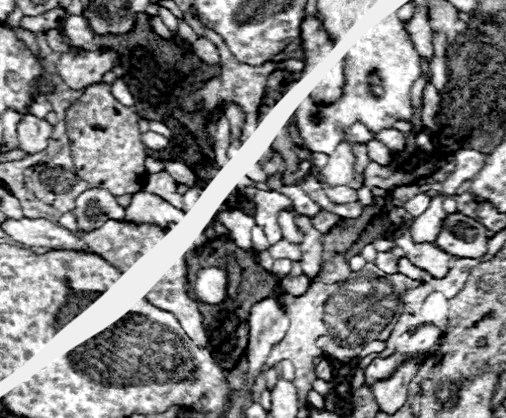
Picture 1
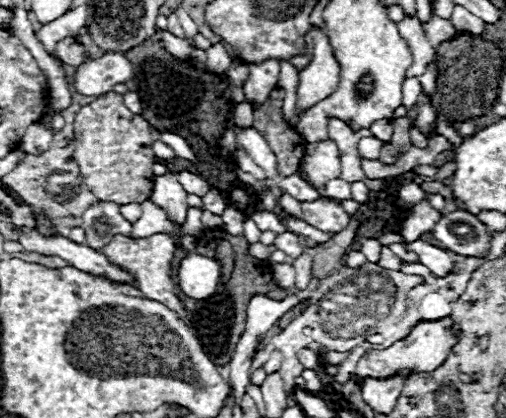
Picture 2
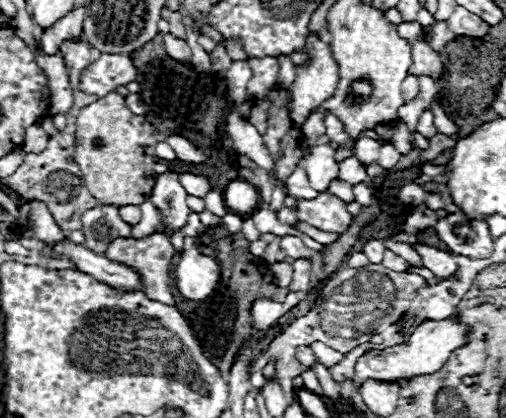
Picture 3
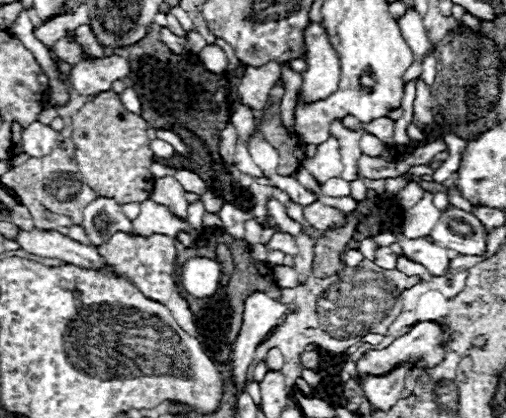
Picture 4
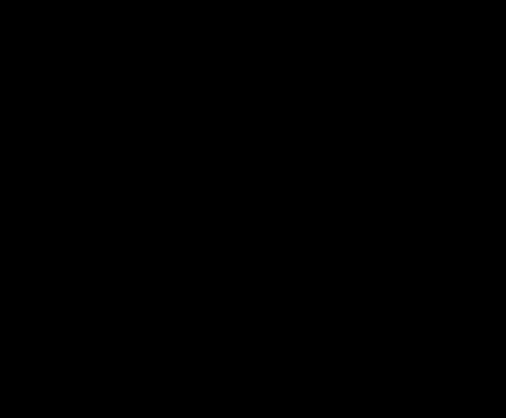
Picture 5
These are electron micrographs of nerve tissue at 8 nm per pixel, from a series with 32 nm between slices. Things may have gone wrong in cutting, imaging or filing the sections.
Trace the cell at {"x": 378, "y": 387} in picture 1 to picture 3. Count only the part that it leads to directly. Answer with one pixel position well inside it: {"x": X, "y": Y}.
{"x": 381, "y": 397}

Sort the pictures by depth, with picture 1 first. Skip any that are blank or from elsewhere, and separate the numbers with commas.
1, 4, 2, 3

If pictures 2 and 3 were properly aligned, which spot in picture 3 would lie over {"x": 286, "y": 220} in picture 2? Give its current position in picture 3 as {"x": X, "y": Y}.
{"x": 286, "y": 220}

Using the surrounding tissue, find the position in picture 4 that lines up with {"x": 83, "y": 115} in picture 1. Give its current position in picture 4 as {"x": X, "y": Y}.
{"x": 89, "y": 121}

